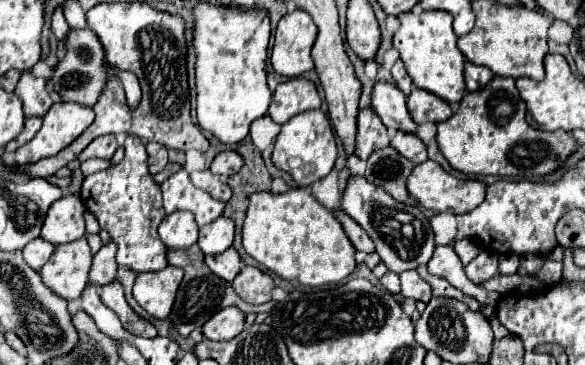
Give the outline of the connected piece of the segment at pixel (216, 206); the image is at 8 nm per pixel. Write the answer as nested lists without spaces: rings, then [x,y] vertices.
[[[184,169],[162,183],[162,197],[166,213],[190,211],[200,227],[218,219],[226,207],[224,201],[216,201],[206,191],[194,187]]]

